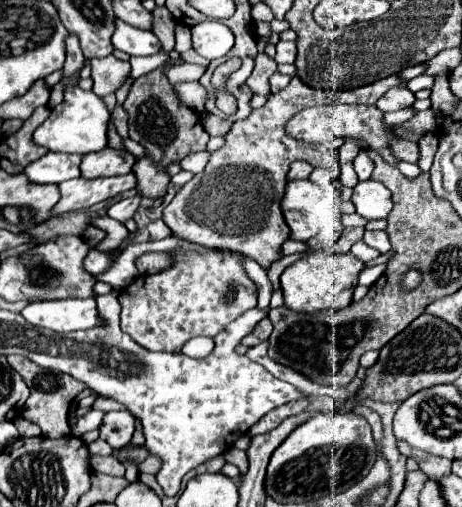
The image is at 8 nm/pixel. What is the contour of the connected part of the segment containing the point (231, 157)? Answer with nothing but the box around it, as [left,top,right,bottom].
[163,74,407,268]

